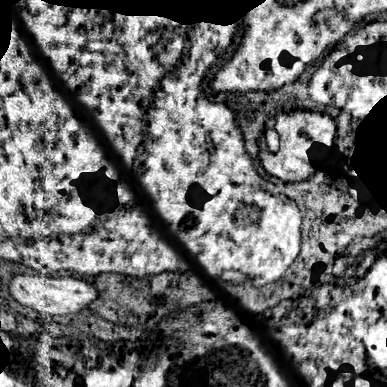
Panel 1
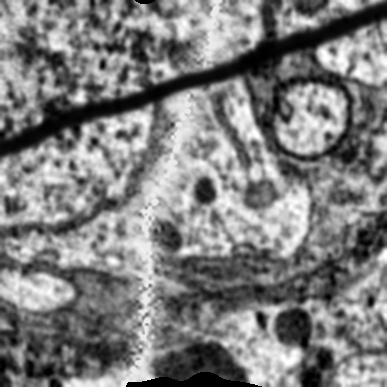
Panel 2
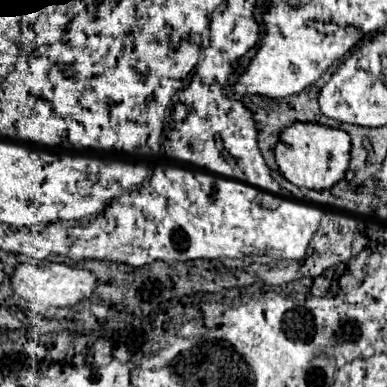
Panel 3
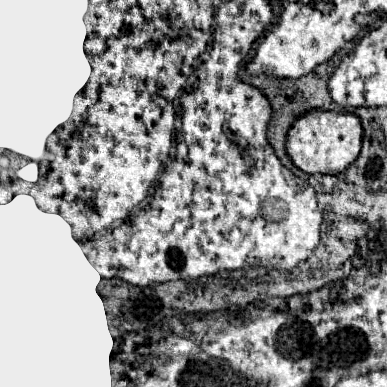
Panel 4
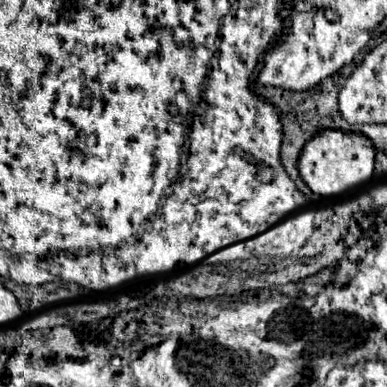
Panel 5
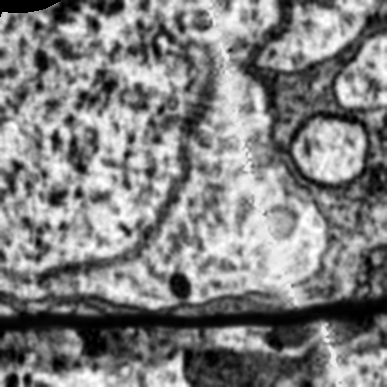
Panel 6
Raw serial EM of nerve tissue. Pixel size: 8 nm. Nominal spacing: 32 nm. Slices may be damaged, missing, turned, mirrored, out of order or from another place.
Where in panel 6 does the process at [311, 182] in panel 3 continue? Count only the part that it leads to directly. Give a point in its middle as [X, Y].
[328, 151]

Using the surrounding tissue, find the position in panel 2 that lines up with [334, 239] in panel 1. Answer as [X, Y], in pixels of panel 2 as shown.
[343, 216]

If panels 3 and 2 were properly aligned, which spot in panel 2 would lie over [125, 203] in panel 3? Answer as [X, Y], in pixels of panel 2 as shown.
[109, 214]

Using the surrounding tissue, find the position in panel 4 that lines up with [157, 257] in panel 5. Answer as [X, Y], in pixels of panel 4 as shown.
[150, 240]

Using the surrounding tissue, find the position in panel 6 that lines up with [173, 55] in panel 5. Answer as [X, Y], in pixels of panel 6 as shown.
[171, 56]

